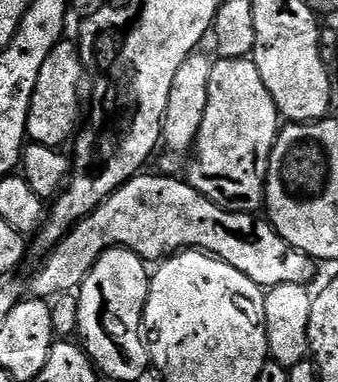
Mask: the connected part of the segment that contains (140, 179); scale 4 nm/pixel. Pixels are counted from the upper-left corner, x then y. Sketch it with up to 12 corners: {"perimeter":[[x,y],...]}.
{"perimeter":[[140,172],[53,247],[36,299],[78,291],[106,250],[202,250],[264,288],[316,259],[266,217]]}

